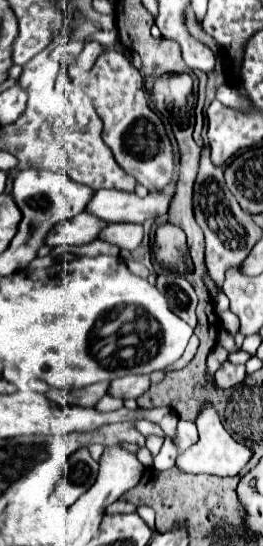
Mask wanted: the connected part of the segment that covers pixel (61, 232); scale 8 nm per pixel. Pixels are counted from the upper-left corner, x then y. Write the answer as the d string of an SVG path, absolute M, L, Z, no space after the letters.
M85 212L53 226L49 234L45 236L47 246L83 246L97 238L97 232L105 226L103 220L97 220L95 216L89 216Z

